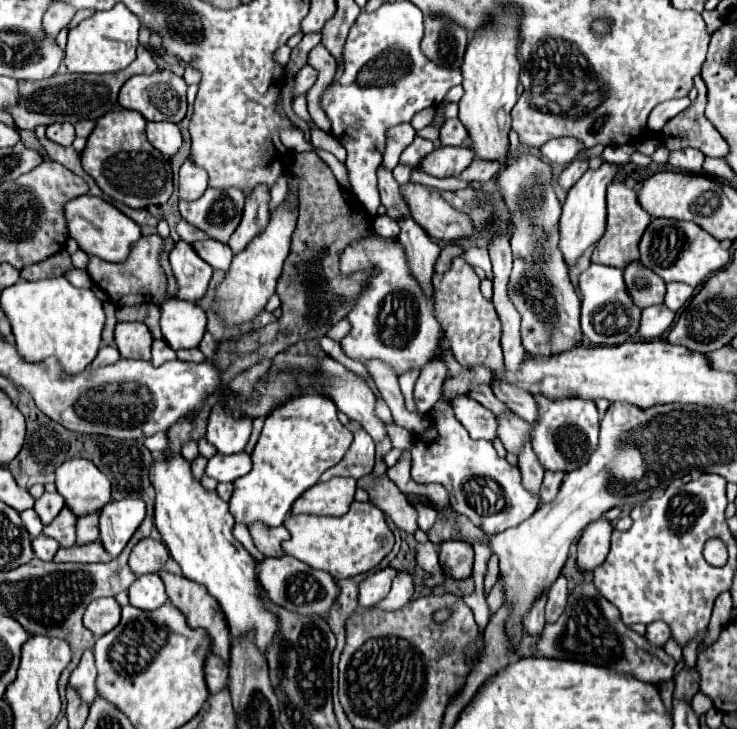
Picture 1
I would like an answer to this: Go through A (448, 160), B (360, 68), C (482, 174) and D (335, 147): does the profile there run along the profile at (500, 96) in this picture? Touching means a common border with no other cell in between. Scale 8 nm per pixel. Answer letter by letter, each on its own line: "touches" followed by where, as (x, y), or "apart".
A: touches (470, 149)
B: touches (461, 76)
C: touches (488, 161)
D: apart

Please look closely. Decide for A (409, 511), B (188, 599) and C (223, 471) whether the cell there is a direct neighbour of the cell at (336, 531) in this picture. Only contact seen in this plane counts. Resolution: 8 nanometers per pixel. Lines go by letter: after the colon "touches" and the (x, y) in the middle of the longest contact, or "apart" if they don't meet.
A: touches (379, 507)
B: apart
C: apart

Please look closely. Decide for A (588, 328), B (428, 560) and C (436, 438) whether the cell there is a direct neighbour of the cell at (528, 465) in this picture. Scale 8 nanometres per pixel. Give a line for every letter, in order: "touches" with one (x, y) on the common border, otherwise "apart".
A: apart
B: apart
C: touches (523, 486)

